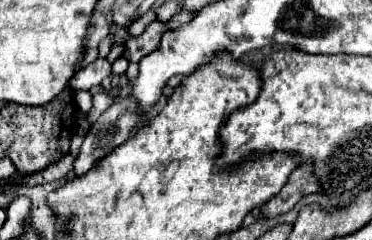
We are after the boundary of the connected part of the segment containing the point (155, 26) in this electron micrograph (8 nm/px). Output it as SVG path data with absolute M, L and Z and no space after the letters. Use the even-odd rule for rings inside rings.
M156 20L150 22L140 36L126 40L124 58L126 58L128 62L140 62L144 56L148 56L148 54L152 54L154 50L158 50L158 40L162 38L164 30L166 30L166 28L164 28L162 22L156 22Z

